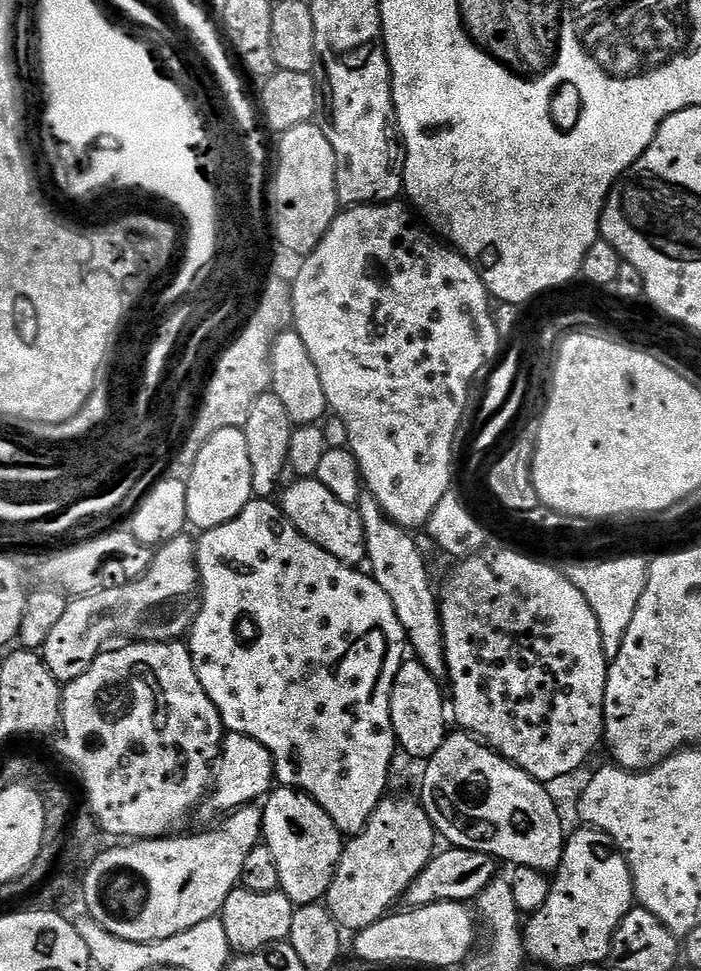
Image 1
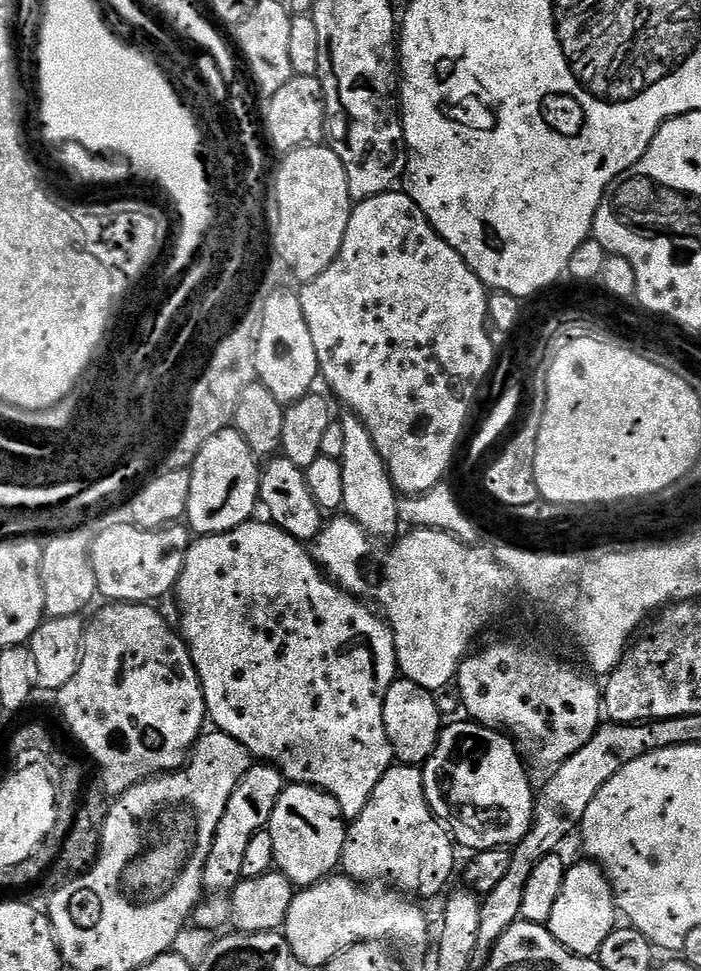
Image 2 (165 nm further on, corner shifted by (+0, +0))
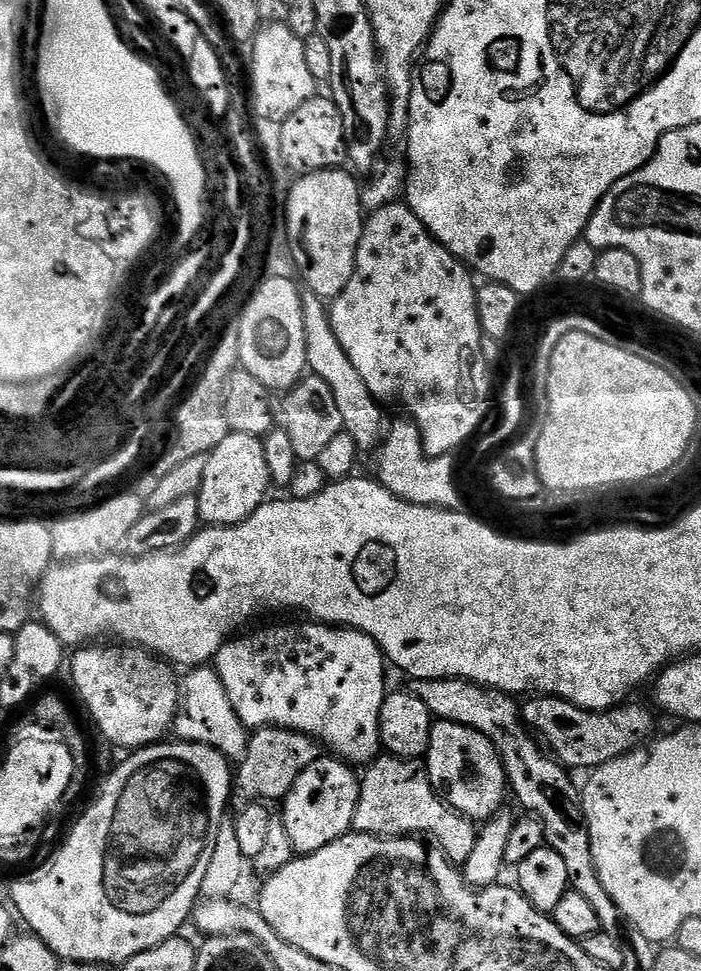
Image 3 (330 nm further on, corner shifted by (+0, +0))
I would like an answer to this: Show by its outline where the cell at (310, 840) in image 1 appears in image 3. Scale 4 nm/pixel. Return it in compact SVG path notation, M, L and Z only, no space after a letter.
M339 758L315 760L284 797L282 819L297 853L317 852L353 831L352 819L360 797L361 777L351 771L355 772Z

